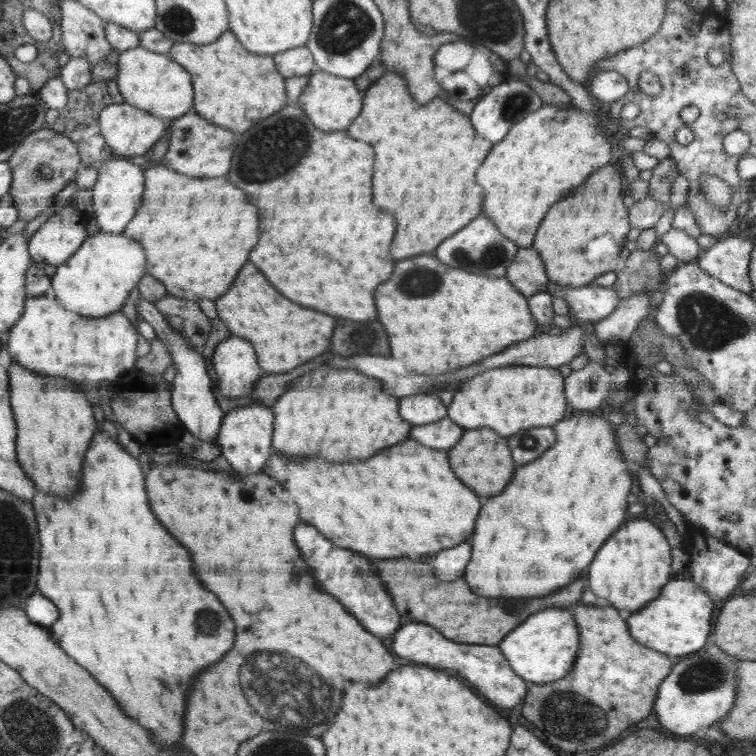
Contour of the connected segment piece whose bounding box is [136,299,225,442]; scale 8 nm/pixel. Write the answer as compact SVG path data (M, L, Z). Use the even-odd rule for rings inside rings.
M141 299L136 312L139 312L143 320L154 328L158 340L164 344L168 354L172 357L176 376L171 387L171 405L185 431L206 442L217 438L225 413L222 412L216 401L217 393L215 393L214 384L208 375L208 368L204 363L201 350L196 351L192 345L188 345L188 341L182 337L182 333L172 329L172 325L168 324L164 315L155 308L154 303Z

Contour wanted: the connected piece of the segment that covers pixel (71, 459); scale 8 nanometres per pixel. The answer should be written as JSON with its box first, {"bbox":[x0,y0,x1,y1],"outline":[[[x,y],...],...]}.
{"bbox":[10,364,96,496],"outline":[[[10,364],[10,404],[16,414],[16,454],[18,463],[24,462],[24,470],[32,474],[36,488],[42,492],[54,492],[58,496],[70,496],[82,480],[82,458],[88,450],[92,434],[96,432],[96,420],[86,394],[76,390],[76,384],[66,378],[40,376],[18,364]]]}

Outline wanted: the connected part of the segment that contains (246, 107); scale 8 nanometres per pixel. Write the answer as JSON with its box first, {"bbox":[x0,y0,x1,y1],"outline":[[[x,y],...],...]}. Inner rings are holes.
{"bbox":[168,31,288,132],"outline":[[[232,31],[224,32],[215,42],[205,45],[194,43],[173,43],[168,54],[173,61],[182,65],[191,76],[194,90],[192,110],[212,124],[223,126],[228,130],[246,132],[256,122],[268,118],[276,110],[280,110],[288,102],[285,90],[285,78],[278,72],[272,55],[254,54],[244,48],[244,45],[236,39]],[[250,110],[256,110],[256,114],[246,116]]]}

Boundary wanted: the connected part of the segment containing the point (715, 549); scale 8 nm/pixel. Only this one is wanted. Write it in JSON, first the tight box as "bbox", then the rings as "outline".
{"bbox":[689,540,750,602],"outline":[[[714,540],[708,550],[696,554],[689,561],[693,580],[704,589],[714,602],[728,600],[728,596],[743,581],[750,559],[726,542]]]}

